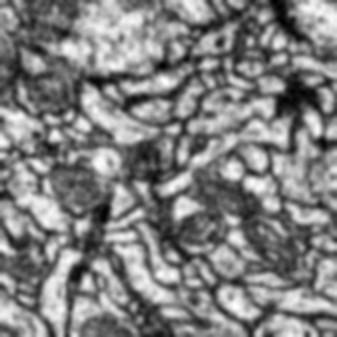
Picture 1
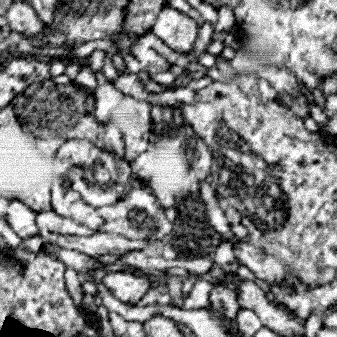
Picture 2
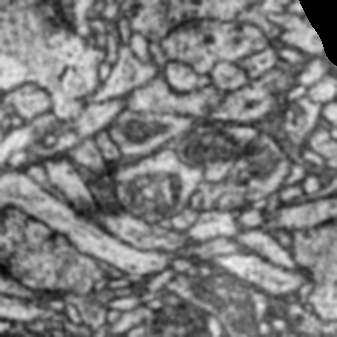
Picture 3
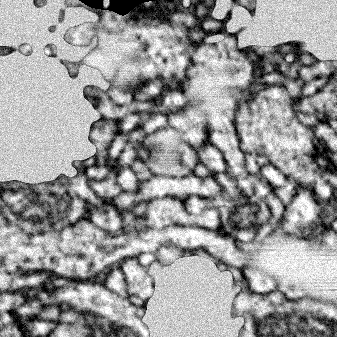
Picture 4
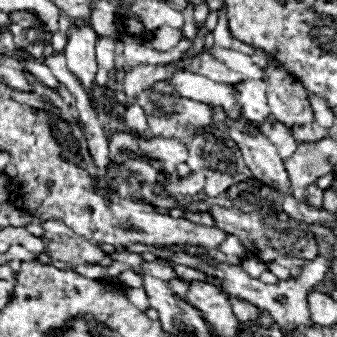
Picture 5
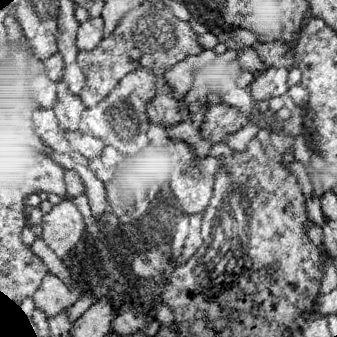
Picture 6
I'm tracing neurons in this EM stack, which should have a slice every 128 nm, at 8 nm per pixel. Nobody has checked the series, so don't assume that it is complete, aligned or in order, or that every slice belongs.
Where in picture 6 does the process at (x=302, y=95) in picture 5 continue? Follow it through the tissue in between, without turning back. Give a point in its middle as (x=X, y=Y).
(x=53, y=65)

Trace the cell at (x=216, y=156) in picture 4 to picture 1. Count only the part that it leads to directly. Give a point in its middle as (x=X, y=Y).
(x=256, y=158)

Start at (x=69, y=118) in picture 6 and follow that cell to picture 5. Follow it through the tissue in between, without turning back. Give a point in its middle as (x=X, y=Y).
(x=193, y=86)

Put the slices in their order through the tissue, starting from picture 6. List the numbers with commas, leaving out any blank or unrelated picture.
6, 2, 5, 3, 1, 4

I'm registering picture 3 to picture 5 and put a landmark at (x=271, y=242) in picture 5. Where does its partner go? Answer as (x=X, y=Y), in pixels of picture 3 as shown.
(x=256, y=180)

